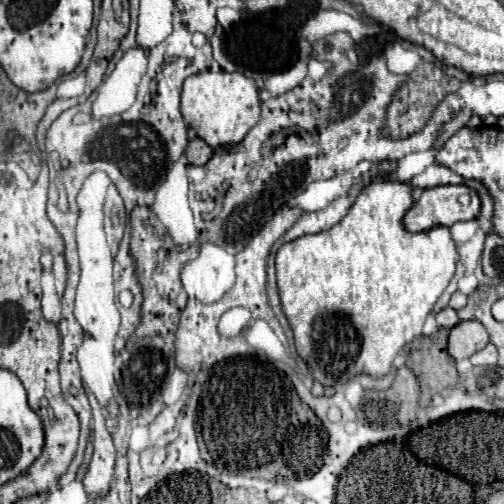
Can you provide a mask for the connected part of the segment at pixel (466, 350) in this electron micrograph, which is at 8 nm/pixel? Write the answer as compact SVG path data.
M466 320L456 324L450 330L450 340L448 340L448 354L454 360L470 358L478 350L482 350L488 344L488 332L484 326L476 320Z

